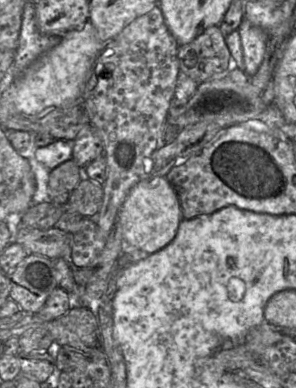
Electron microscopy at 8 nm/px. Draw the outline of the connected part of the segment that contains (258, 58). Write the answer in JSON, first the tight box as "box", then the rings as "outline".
{"box":[238,18,269,77],"outline":[[[245,18],[242,19],[238,30],[243,50],[243,70],[251,77],[258,71],[265,58],[269,35]]]}

